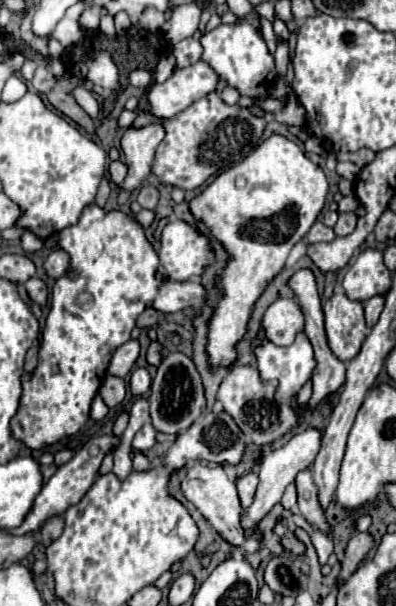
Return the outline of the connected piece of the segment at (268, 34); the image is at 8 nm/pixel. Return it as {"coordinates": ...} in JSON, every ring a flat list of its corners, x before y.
{"coordinates":[[260,17,260,19,262,24,263,38,268,46,268,49,270,50,270,53,273,55,276,51,277,45,272,23,264,17]]}

